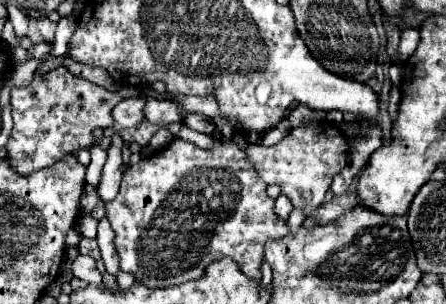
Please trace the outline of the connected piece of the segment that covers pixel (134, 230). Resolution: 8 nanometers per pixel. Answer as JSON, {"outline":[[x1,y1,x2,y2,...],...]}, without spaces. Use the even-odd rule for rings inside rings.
{"outline":[[175,138,161,152,133,164,121,182,121,190,113,202,105,202,105,212,115,230,115,248,121,260,121,270,135,274,149,288,177,286,195,280,203,270,225,256,233,258,241,272,249,278,261,278,259,264,263,246,269,238,285,236,287,222,275,214,275,200,267,196,267,184,257,176,247,154,235,142,215,140,213,148,205,150,197,144]]}

